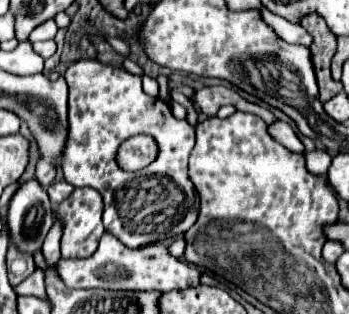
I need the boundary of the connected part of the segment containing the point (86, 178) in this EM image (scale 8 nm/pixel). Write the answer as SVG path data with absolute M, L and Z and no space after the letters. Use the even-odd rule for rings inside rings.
M77 60L67 68L65 80L69 86L69 136L67 150L61 158L65 180L75 188L95 188L103 196L103 226L129 248L139 248L185 234L195 224L199 214L197 192L187 172L187 160L195 146L195 128L191 128L187 120L177 120L167 102L147 96L141 88L141 76L129 74L123 68L101 64L97 60ZM137 134L151 136L157 142L157 158L143 170L127 172L117 164L117 148L127 138Z

